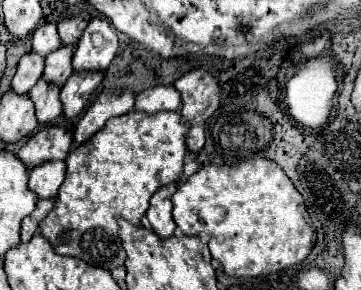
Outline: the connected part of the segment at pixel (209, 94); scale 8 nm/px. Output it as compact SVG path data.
M191 70L175 82L175 88L181 92L181 116L189 122L187 148L189 152L199 152L205 144L205 118L219 108L221 86L217 78L203 70Z

